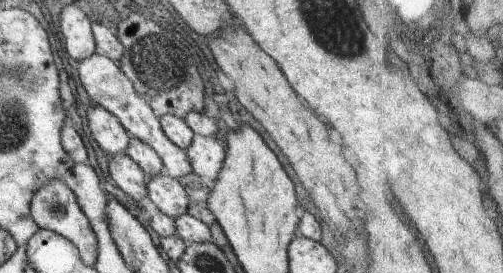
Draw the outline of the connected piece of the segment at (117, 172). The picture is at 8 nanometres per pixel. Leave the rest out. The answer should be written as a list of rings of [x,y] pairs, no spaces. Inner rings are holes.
[[[126,154],[106,157],[107,176],[114,180],[116,186],[135,201],[147,196],[146,174]]]

